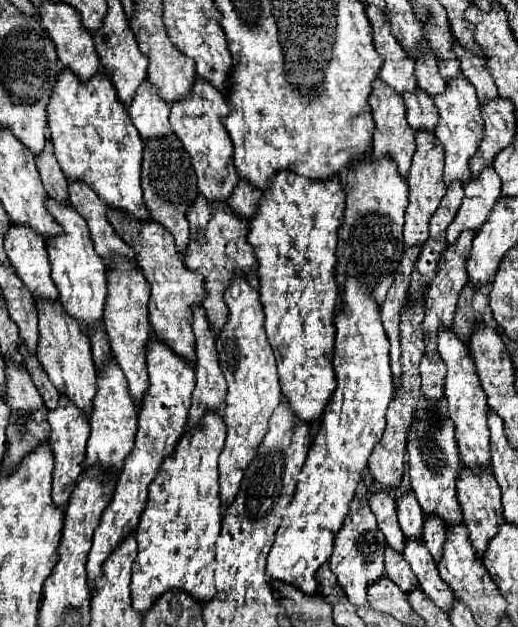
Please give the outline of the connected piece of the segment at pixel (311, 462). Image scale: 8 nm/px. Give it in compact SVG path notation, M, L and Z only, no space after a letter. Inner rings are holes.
M354 277L346 279L344 307L334 317L334 325L336 351L332 363L338 385L324 409L324 419L298 477L294 499L286 507L276 531L266 565L270 583L284 581L308 595L316 595L320 589L314 575L332 555L334 537L348 515L348 505L354 499L368 457L384 433L386 409L394 397L388 355L390 343L380 321L378 305L370 297L370 289L362 287Z

